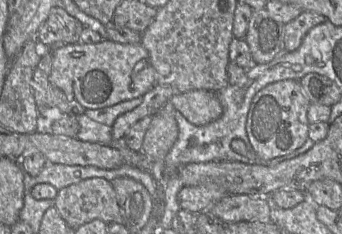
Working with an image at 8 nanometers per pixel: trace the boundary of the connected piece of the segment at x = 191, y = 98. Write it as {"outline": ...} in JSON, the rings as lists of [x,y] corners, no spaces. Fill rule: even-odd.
{"outline":[[[190,90],[174,94],[170,102],[195,126],[204,126],[213,122],[223,113],[217,92]]]}

